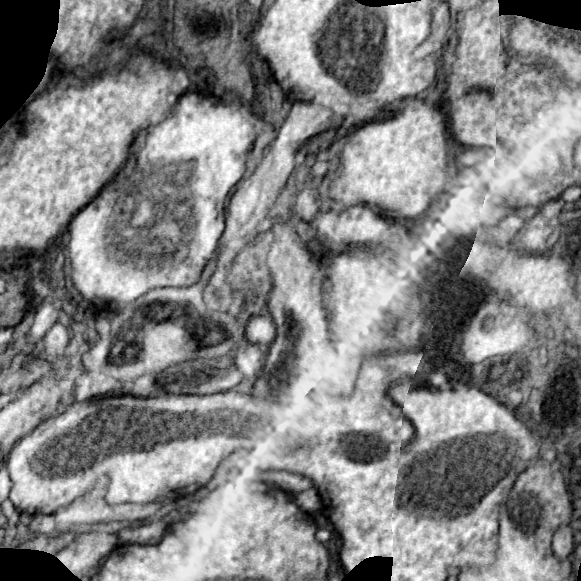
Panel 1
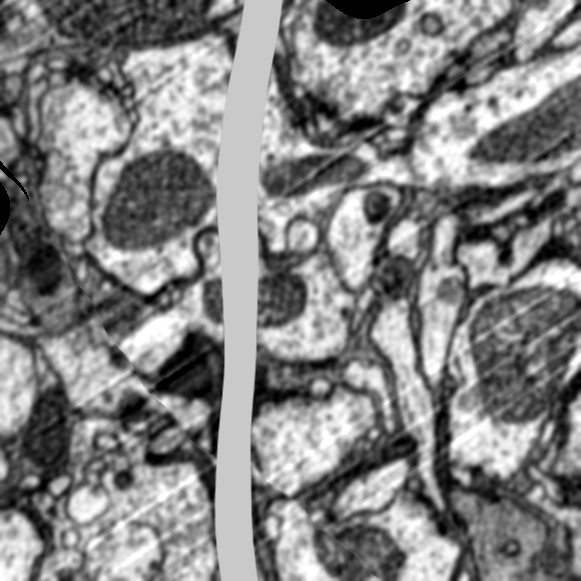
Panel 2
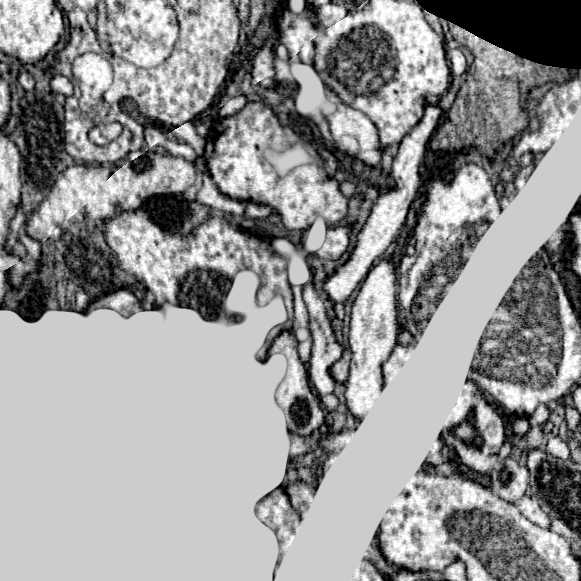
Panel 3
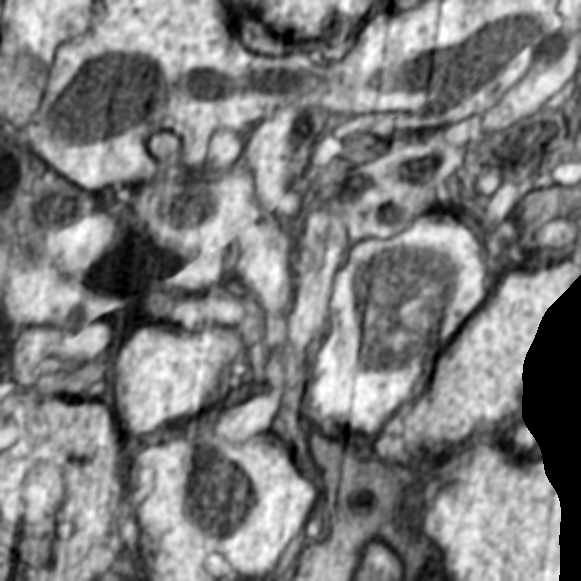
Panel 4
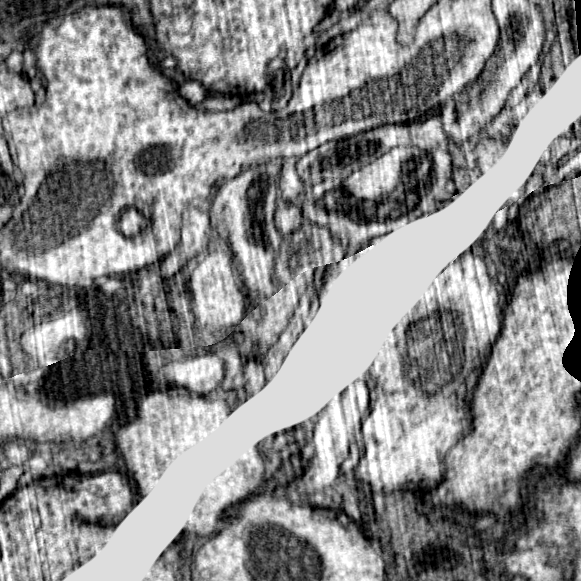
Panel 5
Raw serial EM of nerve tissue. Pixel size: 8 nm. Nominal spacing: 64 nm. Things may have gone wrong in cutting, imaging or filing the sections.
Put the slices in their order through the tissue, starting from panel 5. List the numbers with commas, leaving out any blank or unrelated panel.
5, 1, 4, 2, 3

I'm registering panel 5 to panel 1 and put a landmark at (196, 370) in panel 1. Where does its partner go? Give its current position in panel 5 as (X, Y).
(339, 164)

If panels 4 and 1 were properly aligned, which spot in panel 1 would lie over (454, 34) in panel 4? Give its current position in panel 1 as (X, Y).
(116, 467)

